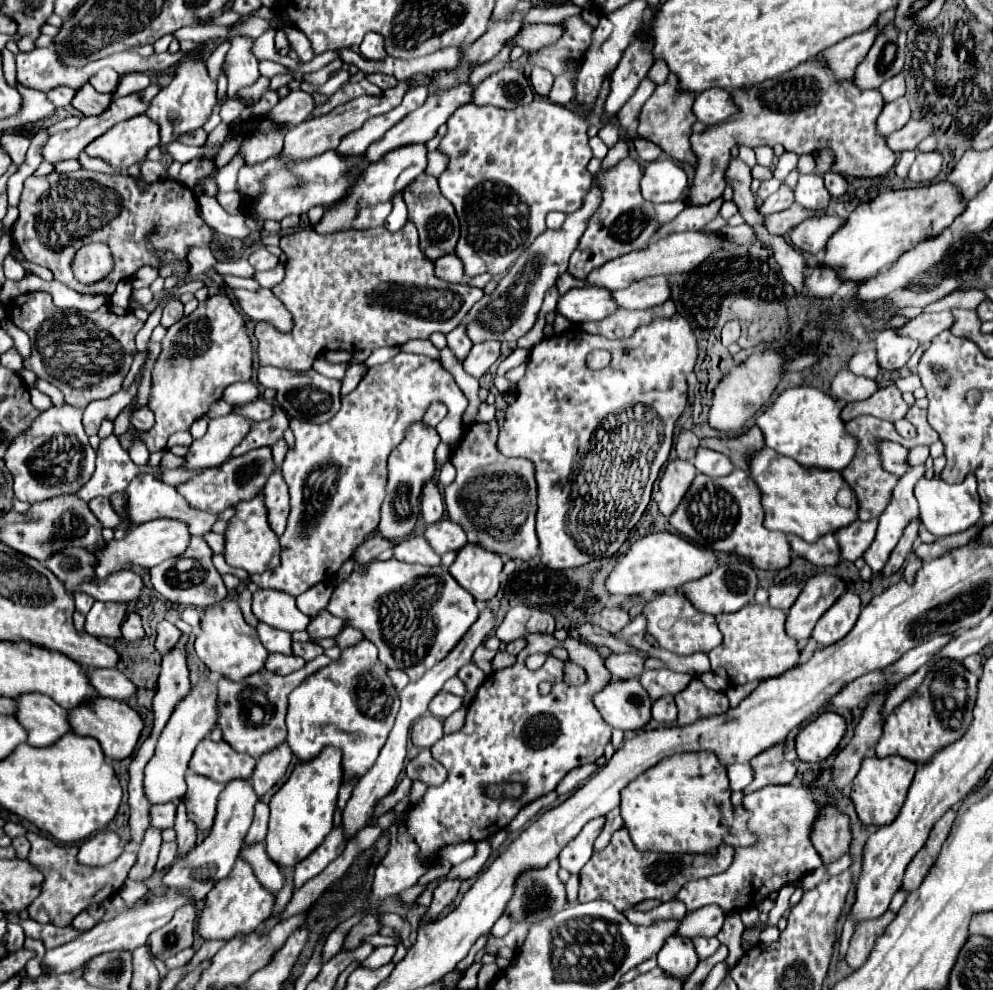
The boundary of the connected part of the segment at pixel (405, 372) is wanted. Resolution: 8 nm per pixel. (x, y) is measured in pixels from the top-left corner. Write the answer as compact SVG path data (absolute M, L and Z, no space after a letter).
M398 353L392 361L368 369L358 387L352 393L342 395L342 407L330 421L318 425L290 419L290 429L296 441L288 449L282 463L282 475L290 489L288 525L280 537L282 565L274 571L254 575L252 581L258 587L278 589L298 597L298 593L304 593L318 583L326 583L338 573L342 563L350 559L352 551L374 531L380 521L380 505L386 485L386 459L390 451L402 443L408 425L418 423L432 401L442 401L448 408L447 416L437 426L441 441L449 445L455 443L463 433L462 415L468 407L468 399L458 389L452 375L434 359L416 353Z

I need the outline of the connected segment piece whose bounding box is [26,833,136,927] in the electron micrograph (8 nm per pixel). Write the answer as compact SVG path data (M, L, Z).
M26 833L32 849L30 849L30 863L36 865L42 875L44 875L44 883L42 883L42 893L40 897L28 907L28 915L38 921L38 923L52 923L56 927L66 927L70 925L70 921L84 909L88 909L92 903L104 901L114 897L122 883L128 877L128 871L132 869L134 861L136 861L136 853L132 849L126 849L116 861L112 861L106 867L90 867L90 865L82 865L76 859L78 853L78 845L62 845L56 843L40 833Z

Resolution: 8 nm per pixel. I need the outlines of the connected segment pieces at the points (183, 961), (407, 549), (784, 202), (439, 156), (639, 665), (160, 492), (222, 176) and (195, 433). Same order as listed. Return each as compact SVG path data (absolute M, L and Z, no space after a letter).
M191 946L167 959L165 961L165 965L166 967L168 967L169 970L183 967L191 960L194 954L195 954L195 950Z
M408 537L406 541L394 547L394 557L404 563L420 565L440 565L440 555L430 549L430 543L424 537Z
M782 183L780 189L762 203L760 213L772 215L772 213L778 213L782 209L788 209L792 203L794 203L794 189L790 189L786 183Z
M438 149L430 151L430 153L428 153L428 167L426 167L426 173L438 177L438 175L444 171L444 167L446 167L446 157L444 157L444 153L438 153Z
M612 653L606 659L606 667L612 673L614 679L640 679L640 675L646 671L644 669L646 657L638 653Z
M138 475L138 479L134 479L124 493L128 497L128 505L126 505L128 517L136 525L152 521L152 519L158 519L158 517L170 517L170 519L186 521L190 525L190 533L196 535L196 537L202 537L206 533L210 533L214 523L218 521L218 515L212 515L212 513L206 513L206 511L190 507L190 503L176 491L176 487L164 485L162 481L154 479L152 475Z
M236 153L236 157L232 157L230 163L226 163L224 167L220 167L220 171L216 175L216 183L218 183L220 191L232 191L234 189L236 175L238 175L238 169L242 167L242 163L244 163L242 153Z
M203 415L202 417L200 417L200 419L196 420L192 424L189 432L193 439L198 439L205 435L208 427L208 421L209 421L208 416Z

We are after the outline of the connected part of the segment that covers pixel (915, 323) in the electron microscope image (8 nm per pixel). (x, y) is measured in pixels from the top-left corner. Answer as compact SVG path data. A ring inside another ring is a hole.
M950 311L922 313L920 317L912 319L898 331L908 337L914 337L918 343L930 343L938 333L948 331L952 325L954 325L954 315Z

